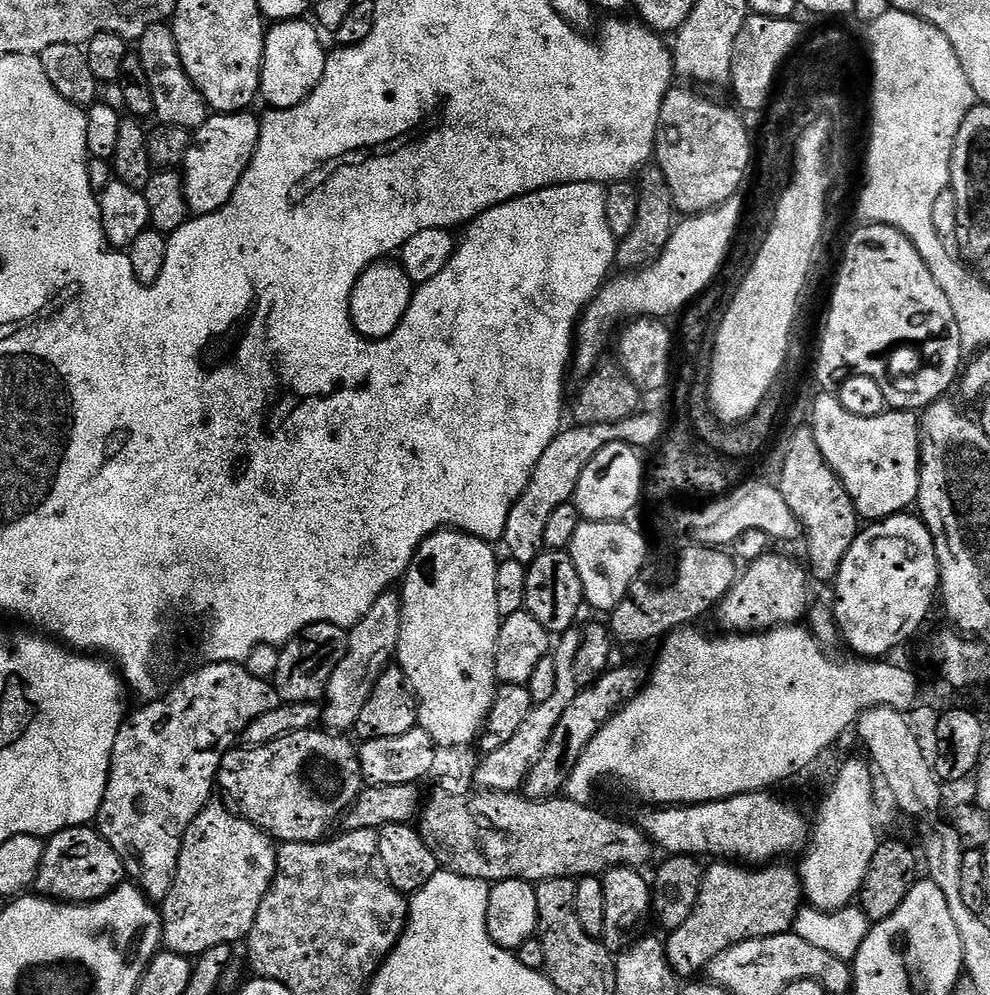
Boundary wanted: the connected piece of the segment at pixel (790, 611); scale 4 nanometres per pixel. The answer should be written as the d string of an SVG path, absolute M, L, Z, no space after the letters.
M769 554L751 561L748 568L736 577L736 585L725 594L718 605L720 620L729 624L736 634L747 634L753 630L767 630L777 626L796 626L807 617L808 580L810 572L803 563L788 556Z

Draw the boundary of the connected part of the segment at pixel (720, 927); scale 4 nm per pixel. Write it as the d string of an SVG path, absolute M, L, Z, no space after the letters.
M716 862L713 868L709 867L704 873L704 881L700 887L700 893L698 894L698 902L694 906L694 910L690 914L690 918L686 918L686 922L682 922L682 926L678 926L678 930L667 933L666 936L666 947L668 949L668 961L670 966L676 972L677 977L684 978L684 976L692 976L688 978L696 978L696 976L707 969L708 964L714 958L718 958L718 954L722 954L729 948L731 944L741 944L747 940L757 940L763 936L777 936L783 932L792 931L792 923L796 921L796 915L798 910L802 906L802 889L800 887L800 878L795 867L787 868L787 863L784 862L773 862L767 866L741 866L736 862Z

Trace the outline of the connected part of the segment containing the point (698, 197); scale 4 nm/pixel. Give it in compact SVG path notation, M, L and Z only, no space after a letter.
M672 86L660 104L654 160L670 186L670 194L676 203L677 213L690 217L697 216L700 212L721 208L737 195L736 191L744 184L744 175L747 174L748 167L751 164L753 167L754 144L752 148L752 136L744 125L745 117L735 107L732 109L724 104L715 104L700 93L703 91L692 86L684 87L688 88Z

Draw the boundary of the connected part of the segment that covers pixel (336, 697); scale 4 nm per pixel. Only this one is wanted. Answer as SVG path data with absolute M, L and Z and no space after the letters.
M389 590L350 629L346 654L342 662L338 662L334 674L330 674L328 689L324 692L322 701L322 724L327 731L348 734L355 729L358 714L362 714L366 702L370 702L370 694L378 678L393 663L401 630L400 597L395 591Z

